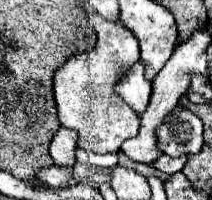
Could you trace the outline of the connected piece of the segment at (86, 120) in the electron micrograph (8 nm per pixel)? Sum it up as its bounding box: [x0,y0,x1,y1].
[55,16,139,152]

